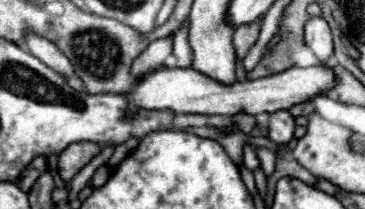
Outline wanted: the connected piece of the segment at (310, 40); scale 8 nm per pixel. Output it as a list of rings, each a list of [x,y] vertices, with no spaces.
[[[310,17],[304,27],[304,41],[314,51],[314,55],[326,63],[332,57],[334,45],[332,45],[332,33],[328,23],[322,17]]]

